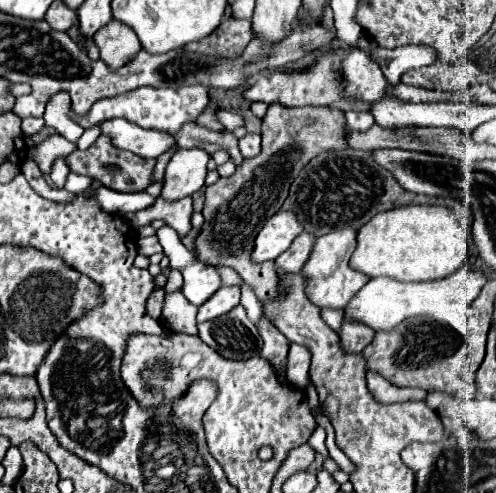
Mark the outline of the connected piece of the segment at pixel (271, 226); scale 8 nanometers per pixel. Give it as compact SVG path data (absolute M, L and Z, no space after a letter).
M288 210L276 212L276 216L272 216L268 220L268 224L264 224L260 234L256 236L252 260L256 260L256 262L276 260L282 252L286 252L290 248L292 240L302 230L304 230L304 226L298 222L296 214L292 214Z

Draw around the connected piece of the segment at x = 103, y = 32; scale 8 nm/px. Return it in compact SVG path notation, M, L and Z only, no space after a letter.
M112 20L108 26L102 26L94 34L94 42L100 50L100 58L110 66L110 70L122 68L142 50L136 32L120 20Z

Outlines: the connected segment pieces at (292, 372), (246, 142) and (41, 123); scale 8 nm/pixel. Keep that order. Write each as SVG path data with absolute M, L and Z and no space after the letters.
M290 344L290 354L288 354L288 382L296 388L306 390L310 386L310 350L300 344Z
M246 134L240 138L240 152L244 158L254 158L260 154L260 136L258 134Z
M28 117L22 120L21 128L23 133L35 134L45 126L45 121L42 117Z

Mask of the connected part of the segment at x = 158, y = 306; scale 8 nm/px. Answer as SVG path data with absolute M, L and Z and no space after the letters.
M160 290L160 292L152 292L150 294L150 298L148 298L148 314L152 316L152 318L160 318L160 312L162 312L162 304L164 304L164 290Z

